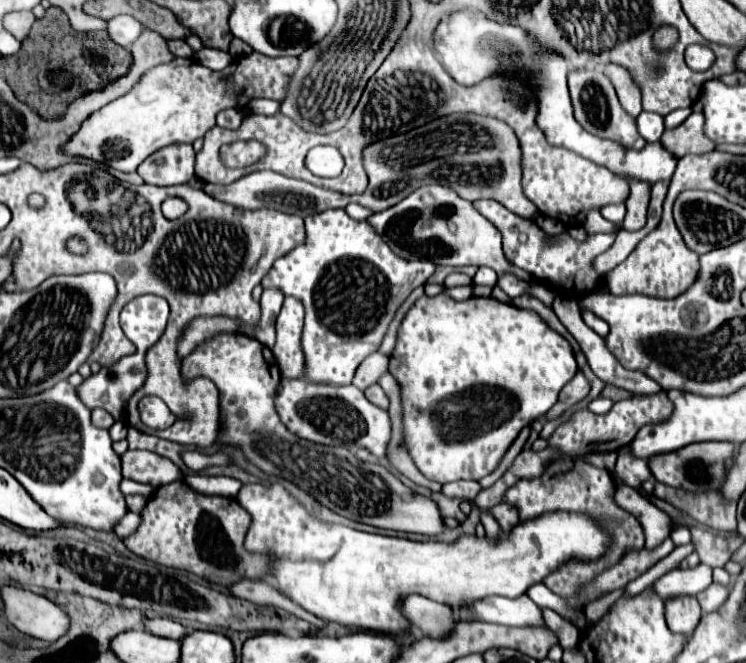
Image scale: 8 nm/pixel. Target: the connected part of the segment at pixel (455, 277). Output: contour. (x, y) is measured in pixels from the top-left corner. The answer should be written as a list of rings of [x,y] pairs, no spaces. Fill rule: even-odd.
[[[455,272],[455,274],[449,274],[449,276],[445,278],[445,284],[443,284],[443,286],[451,288],[451,286],[467,286],[467,284],[471,284],[471,278],[469,278],[467,274]]]

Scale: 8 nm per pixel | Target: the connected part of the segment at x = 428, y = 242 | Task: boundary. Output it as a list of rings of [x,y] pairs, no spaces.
[[[441,184],[421,186],[399,204],[373,214],[369,220],[375,224],[379,236],[383,236],[389,248],[405,260],[431,260],[435,264],[449,266],[489,266],[497,274],[513,272],[515,276],[531,282],[527,272],[507,262],[501,248],[501,232],[475,210],[473,202],[463,200],[451,188]]]

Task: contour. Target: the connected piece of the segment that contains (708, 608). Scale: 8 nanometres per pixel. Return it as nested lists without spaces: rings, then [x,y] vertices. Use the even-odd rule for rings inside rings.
[[[713,582],[709,588],[697,594],[697,602],[701,604],[701,610],[709,614],[709,612],[717,612],[725,604],[727,596],[729,596],[729,586]]]

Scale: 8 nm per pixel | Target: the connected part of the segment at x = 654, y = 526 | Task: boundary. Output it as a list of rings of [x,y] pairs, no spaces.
[[[619,486],[619,492],[615,494],[615,502],[621,508],[627,508],[627,512],[635,514],[635,518],[643,524],[647,548],[655,548],[655,544],[659,544],[659,540],[665,540],[671,534],[673,520],[635,488]]]

